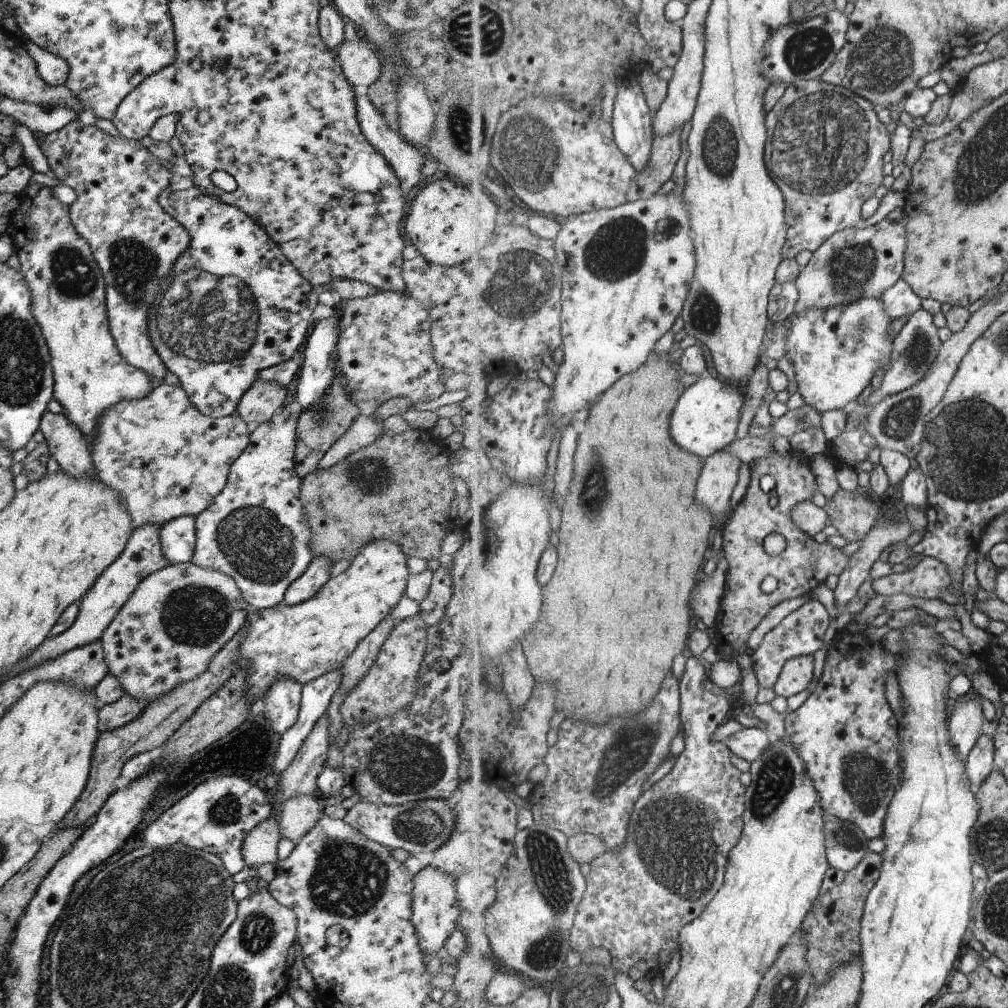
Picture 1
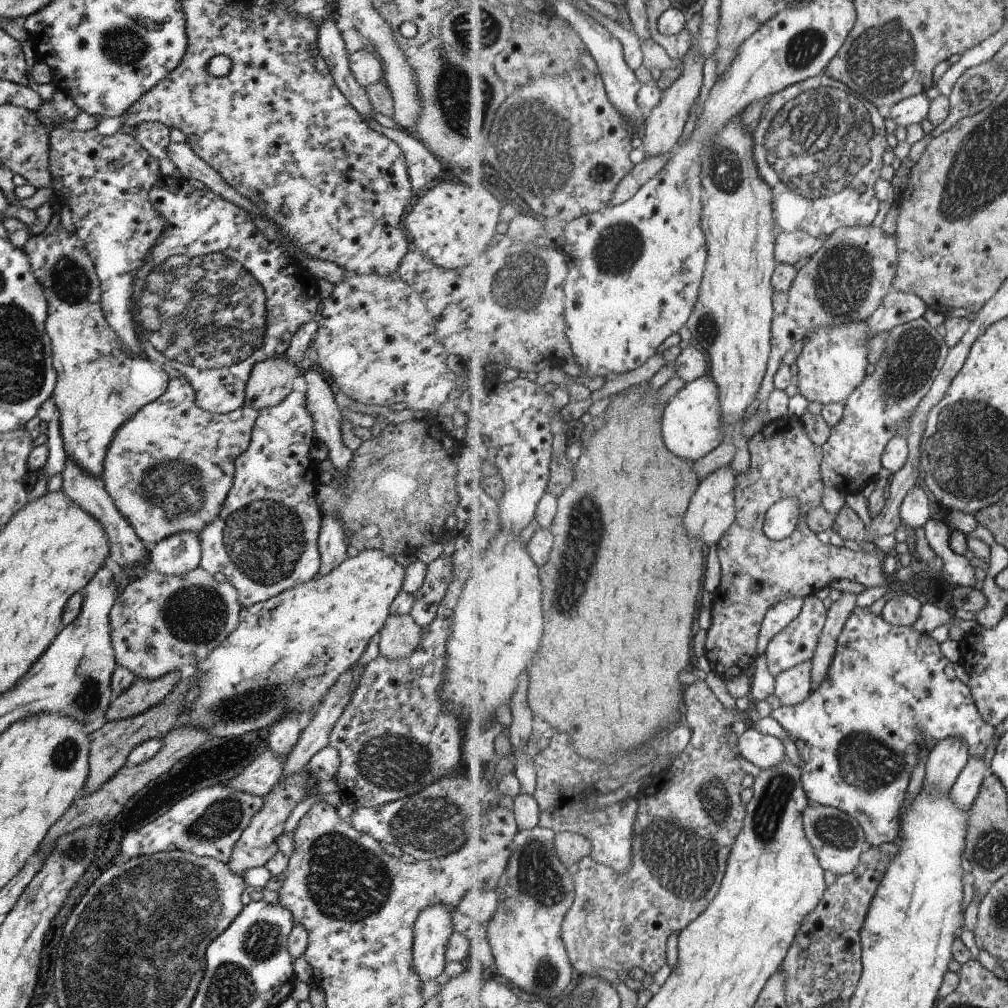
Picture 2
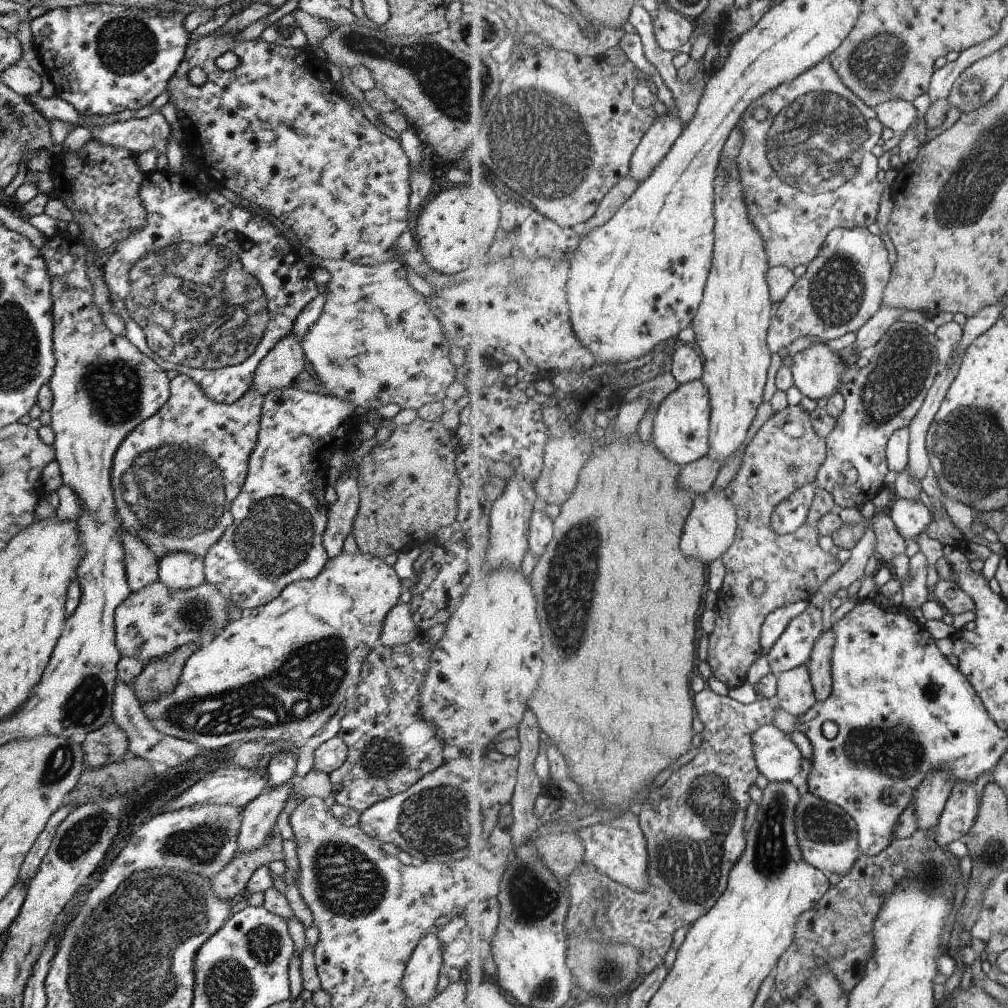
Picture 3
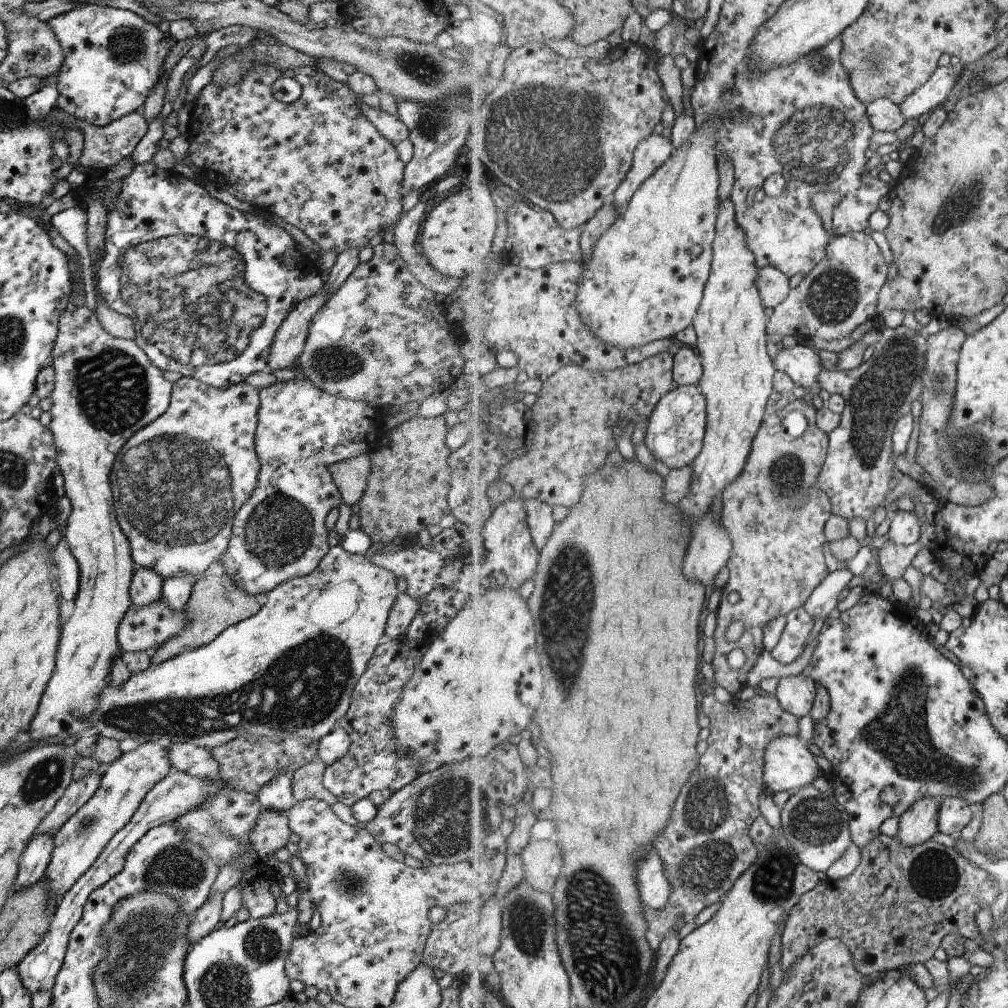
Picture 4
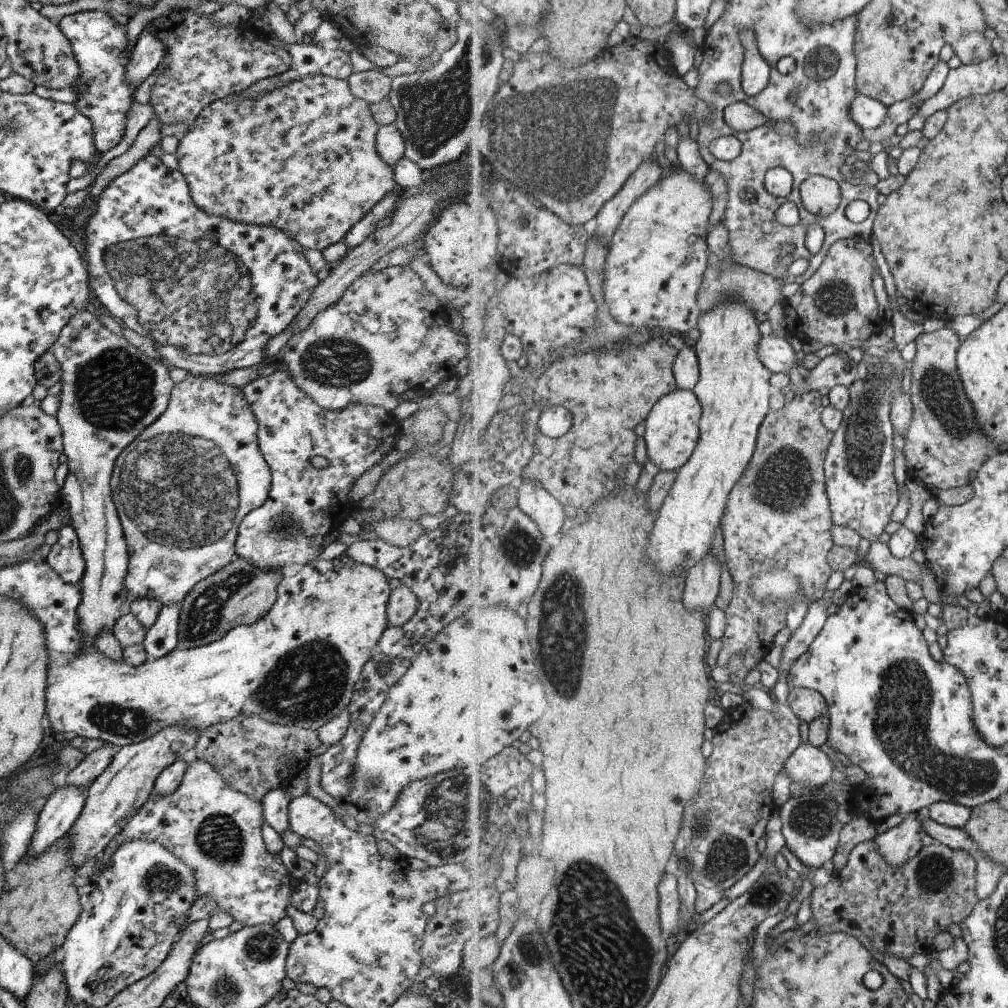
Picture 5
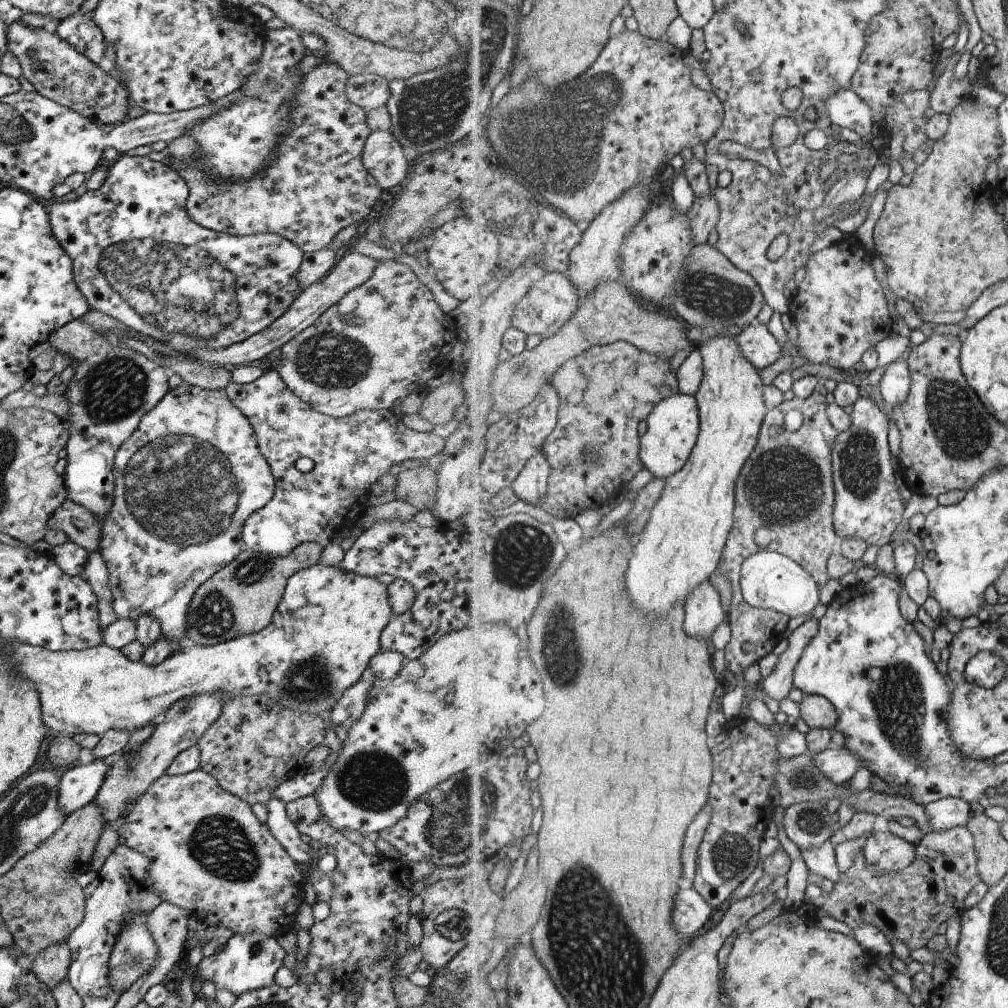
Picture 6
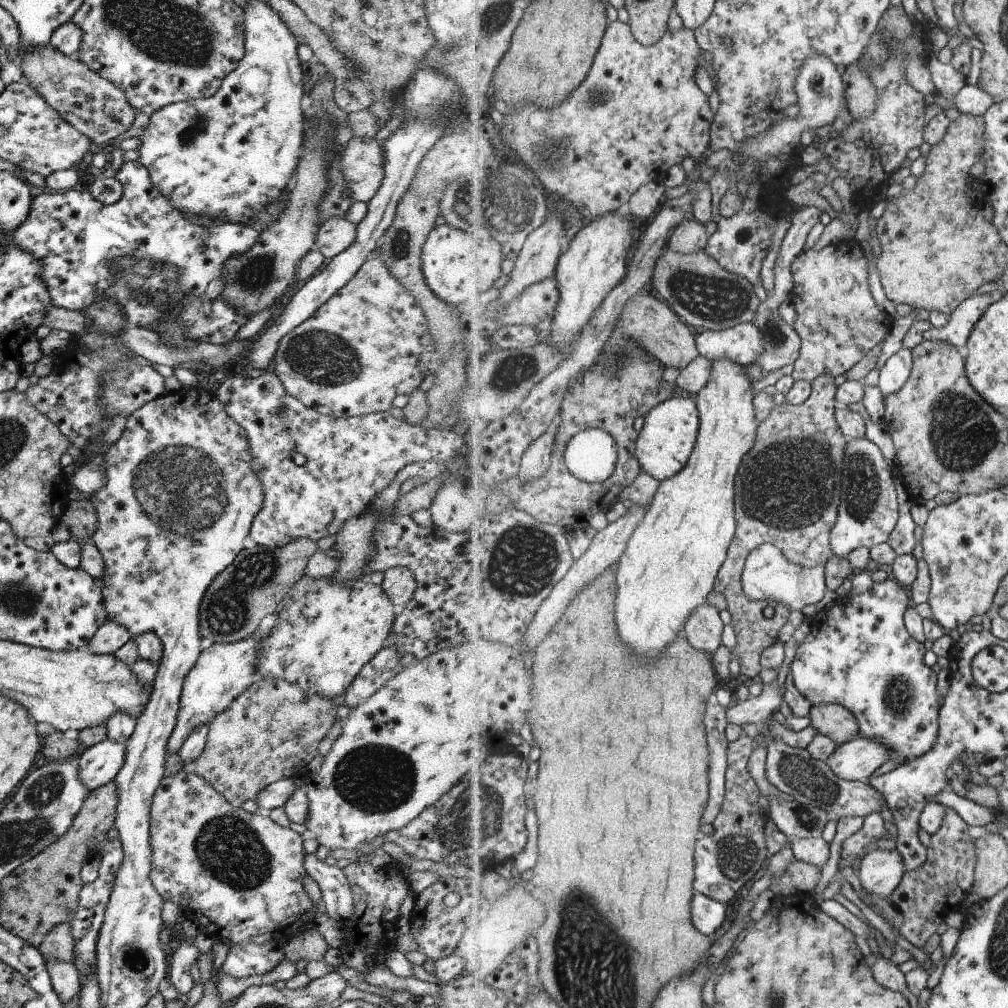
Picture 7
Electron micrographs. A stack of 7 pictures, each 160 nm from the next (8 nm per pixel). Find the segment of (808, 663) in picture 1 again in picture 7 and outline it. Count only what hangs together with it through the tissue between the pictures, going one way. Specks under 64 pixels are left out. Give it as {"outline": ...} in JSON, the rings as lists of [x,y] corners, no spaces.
{"outline":[[[834,703],[812,706],[809,715],[810,725],[838,746],[863,734],[857,718],[845,706]]]}

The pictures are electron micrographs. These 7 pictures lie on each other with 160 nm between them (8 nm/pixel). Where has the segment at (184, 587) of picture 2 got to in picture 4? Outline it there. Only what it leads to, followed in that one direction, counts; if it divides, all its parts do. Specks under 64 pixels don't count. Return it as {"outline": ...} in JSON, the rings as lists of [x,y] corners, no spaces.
{"outline":[[[157,599],[142,607],[130,606],[124,613],[116,628],[116,641],[123,653],[143,651],[151,653],[167,639],[179,634],[186,626],[186,612],[183,609],[170,609],[163,601]]]}

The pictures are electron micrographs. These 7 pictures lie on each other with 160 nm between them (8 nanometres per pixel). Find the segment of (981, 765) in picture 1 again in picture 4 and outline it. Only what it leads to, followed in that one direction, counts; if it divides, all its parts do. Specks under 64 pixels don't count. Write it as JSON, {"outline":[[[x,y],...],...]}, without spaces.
{"outline":[[[945,797],[939,811],[938,830],[943,834],[958,836],[973,820],[974,808],[961,797]]]}

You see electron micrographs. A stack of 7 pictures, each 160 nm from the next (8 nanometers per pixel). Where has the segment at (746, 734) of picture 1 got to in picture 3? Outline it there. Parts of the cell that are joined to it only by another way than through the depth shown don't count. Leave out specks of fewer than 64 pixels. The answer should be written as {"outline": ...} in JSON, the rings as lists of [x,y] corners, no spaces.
{"outline":[[[765,725],[754,732],[753,742],[756,764],[769,782],[798,781],[803,756],[787,734]]]}

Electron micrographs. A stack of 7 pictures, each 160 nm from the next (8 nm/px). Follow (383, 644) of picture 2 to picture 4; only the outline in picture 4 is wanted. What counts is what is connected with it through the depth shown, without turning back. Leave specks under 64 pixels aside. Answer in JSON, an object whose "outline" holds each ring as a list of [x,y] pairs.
{"outline":[[[398,593],[389,609],[386,623],[384,624],[384,634],[395,639],[403,636],[407,632],[411,620],[418,611],[418,602],[415,602],[407,593]]]}

